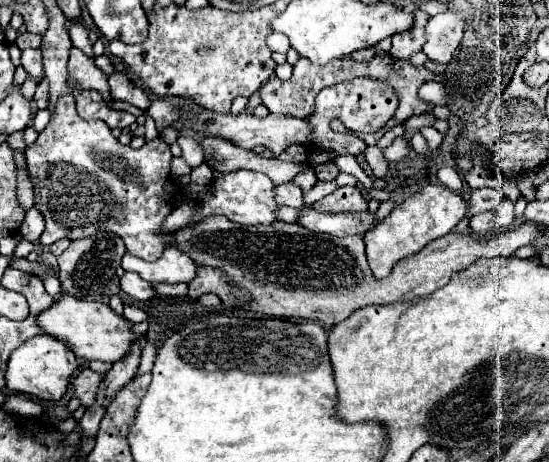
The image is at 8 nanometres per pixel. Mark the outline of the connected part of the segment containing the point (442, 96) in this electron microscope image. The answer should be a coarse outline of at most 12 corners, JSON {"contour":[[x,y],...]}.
{"contour":[[426,82],[420,98],[448,104],[448,90],[442,84]]}

